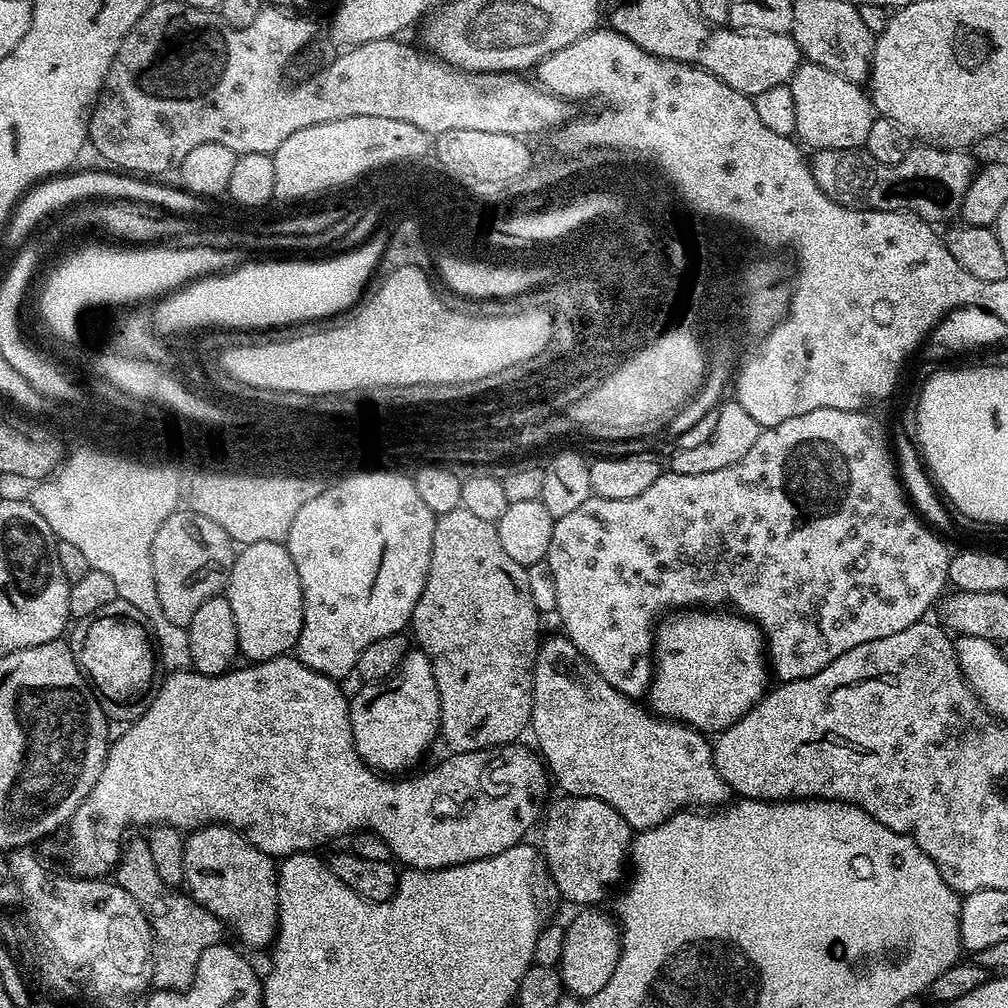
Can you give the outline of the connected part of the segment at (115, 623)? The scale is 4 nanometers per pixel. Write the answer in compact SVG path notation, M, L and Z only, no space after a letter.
M117 598L90 618L75 621L70 628L70 647L80 672L96 696L109 721L131 722L158 698L162 679L160 649L156 647L156 633L152 624L130 602Z

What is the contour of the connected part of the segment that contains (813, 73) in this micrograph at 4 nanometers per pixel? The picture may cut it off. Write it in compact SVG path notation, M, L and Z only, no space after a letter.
M801 63L792 76L790 87L794 94L794 111L798 122L796 123L796 136L801 145L809 149L817 148L860 148L866 142L866 134L870 134L870 126L874 119L874 109L869 93L861 85L842 78L842 74L834 74L834 70L826 70L826 66Z

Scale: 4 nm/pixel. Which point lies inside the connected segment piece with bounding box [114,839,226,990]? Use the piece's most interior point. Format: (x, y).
(182, 929)

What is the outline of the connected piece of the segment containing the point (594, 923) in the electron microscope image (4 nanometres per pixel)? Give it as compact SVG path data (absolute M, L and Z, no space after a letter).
M580 910L564 928L562 958L558 965L561 985L571 995L587 998L598 994L620 961L620 927L600 910Z

